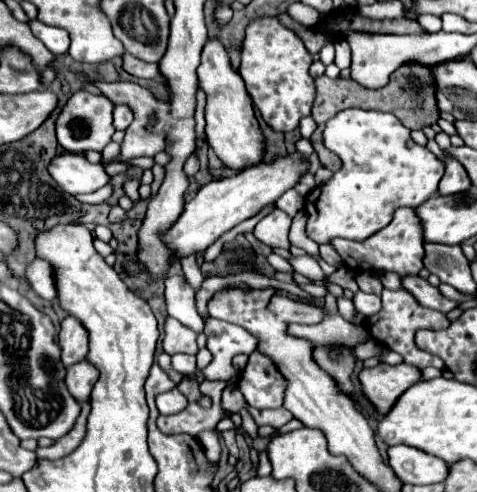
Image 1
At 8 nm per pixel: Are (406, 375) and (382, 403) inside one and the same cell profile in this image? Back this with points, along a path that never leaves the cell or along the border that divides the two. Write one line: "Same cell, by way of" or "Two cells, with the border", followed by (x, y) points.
Same cell, by way of (395, 392)

